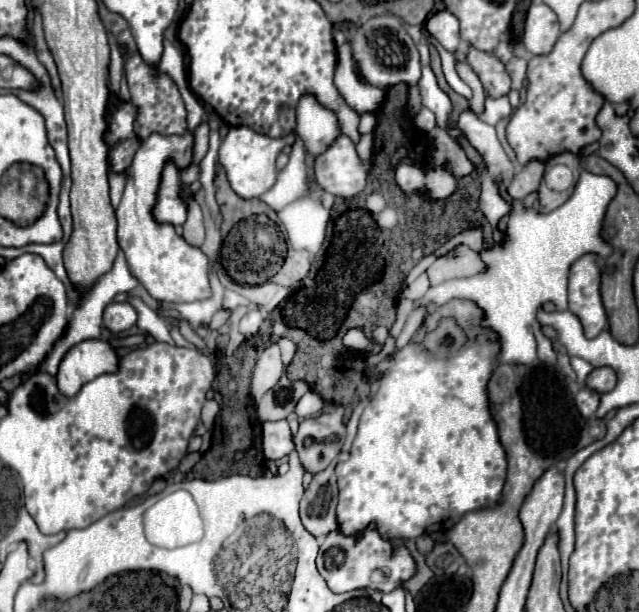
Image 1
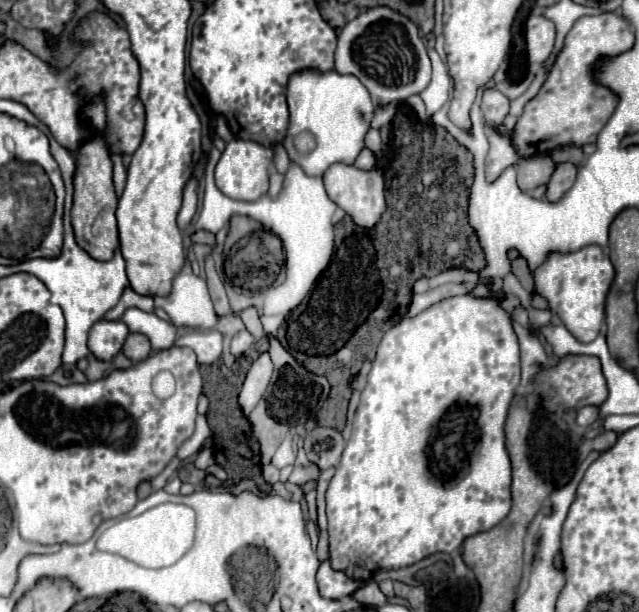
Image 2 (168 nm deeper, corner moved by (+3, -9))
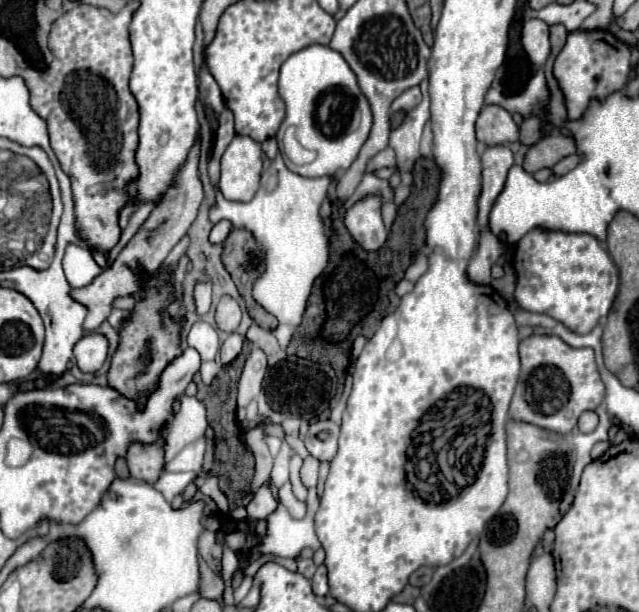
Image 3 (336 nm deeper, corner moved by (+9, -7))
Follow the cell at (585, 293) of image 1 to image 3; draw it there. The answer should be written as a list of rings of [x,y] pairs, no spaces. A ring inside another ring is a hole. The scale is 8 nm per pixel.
[[[534,228],[524,238],[520,238],[520,242],[516,242],[514,270],[518,276],[516,280],[518,304],[528,312],[548,314],[578,334],[588,334],[598,324],[602,316],[600,308],[606,300],[608,300],[608,312],[610,312],[612,302],[618,292],[618,270],[614,262],[610,260],[608,252],[590,234],[572,234],[572,232],[562,232],[562,230]]]

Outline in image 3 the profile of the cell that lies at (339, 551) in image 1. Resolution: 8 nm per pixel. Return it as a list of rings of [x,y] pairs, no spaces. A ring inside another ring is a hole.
[[[318,566],[314,578],[312,578],[312,590],[316,596],[326,596],[328,594],[328,578],[326,578],[326,568]]]

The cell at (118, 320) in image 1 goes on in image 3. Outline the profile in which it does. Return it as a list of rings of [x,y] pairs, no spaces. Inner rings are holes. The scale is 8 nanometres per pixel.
[[[96,332],[84,334],[84,338],[78,340],[78,344],[74,346],[76,364],[86,374],[88,372],[94,374],[96,370],[100,370],[106,356],[108,356],[108,342],[104,336],[100,336]]]

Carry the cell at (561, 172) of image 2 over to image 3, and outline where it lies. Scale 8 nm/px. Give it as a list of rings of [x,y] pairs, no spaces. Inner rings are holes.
[[[570,154],[570,156],[562,158],[558,164],[554,164],[552,172],[554,172],[556,176],[562,176],[562,174],[566,174],[568,170],[576,168],[576,166],[578,166],[578,162],[580,162],[580,154]]]

